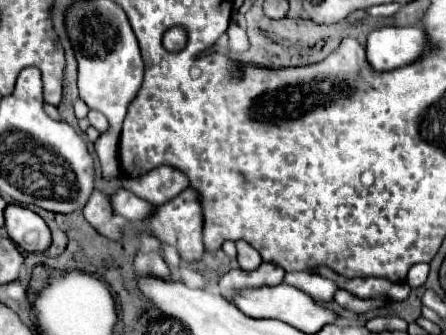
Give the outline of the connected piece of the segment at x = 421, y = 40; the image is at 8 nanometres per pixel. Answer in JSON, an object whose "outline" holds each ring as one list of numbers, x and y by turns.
{"outline":[[386,26,374,30,368,36,368,62,378,72,390,72,408,64,414,64,422,58,422,52,428,48,426,30,422,26,396,28]]}

